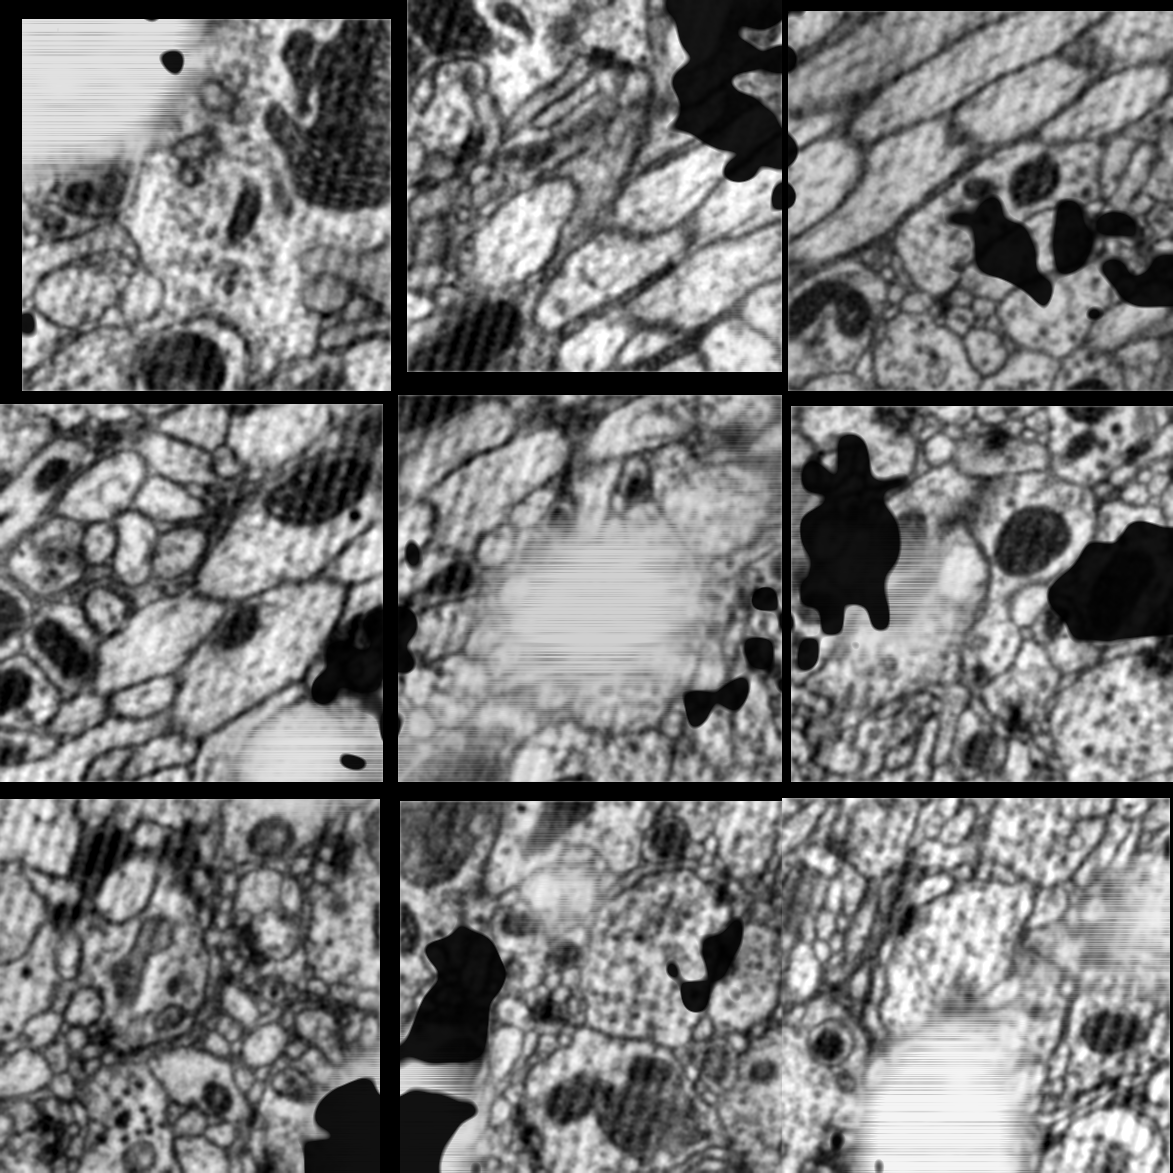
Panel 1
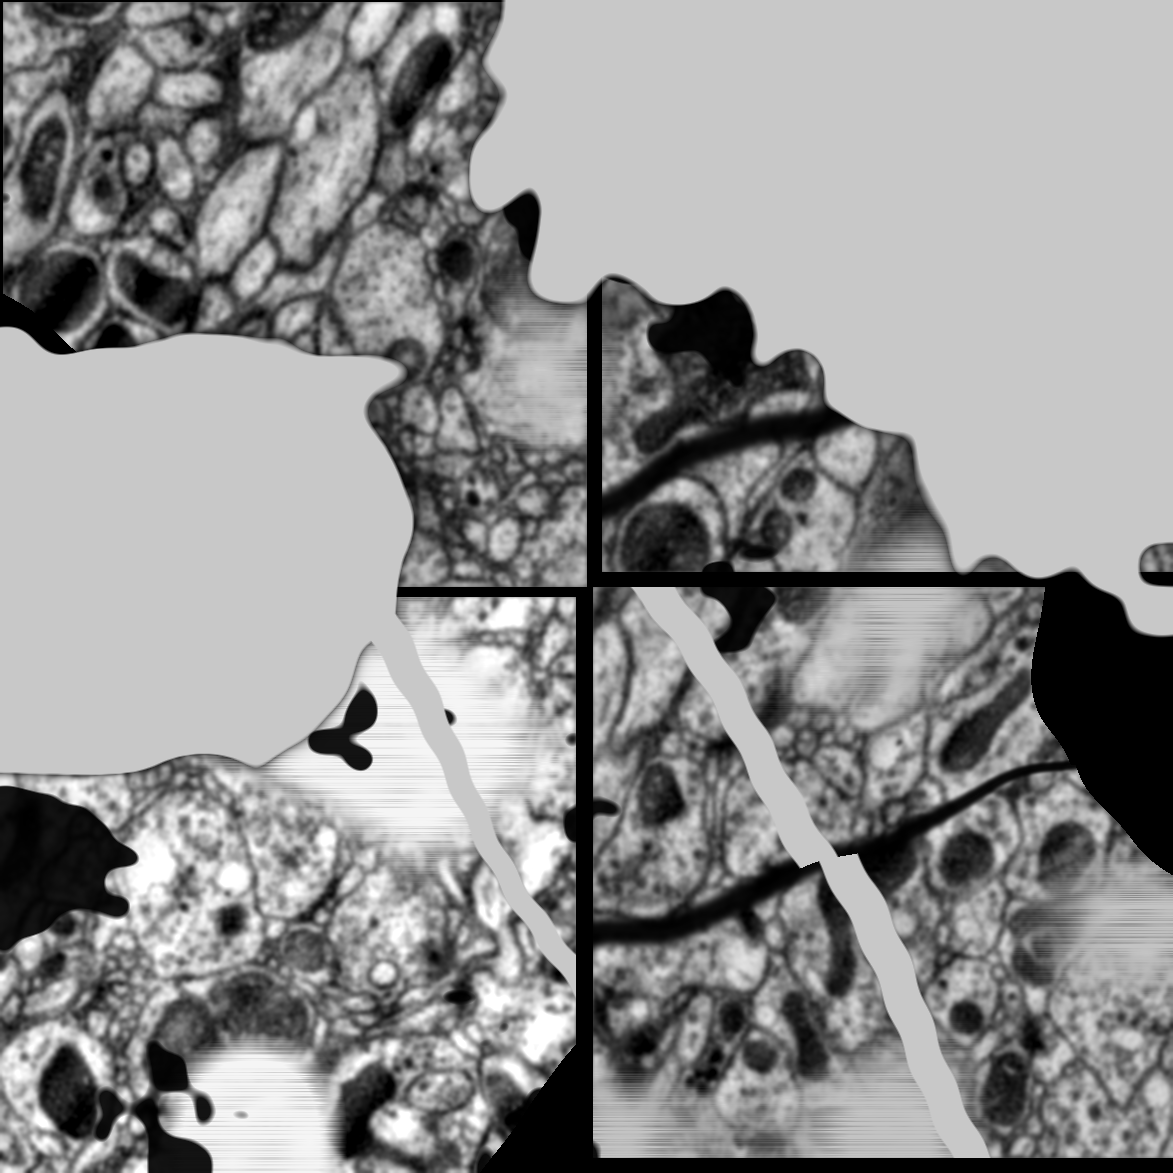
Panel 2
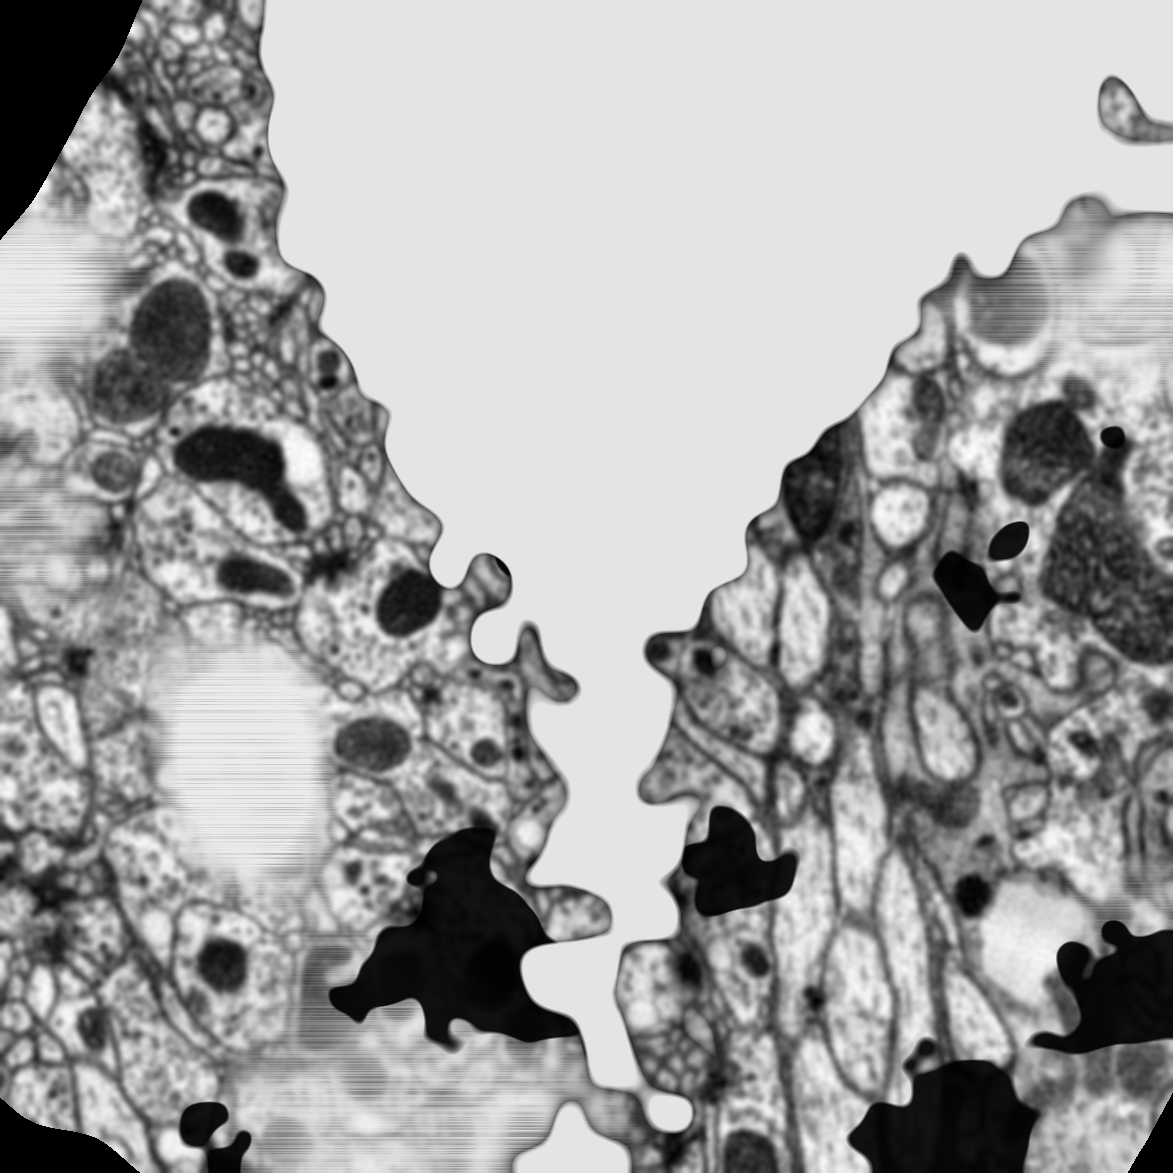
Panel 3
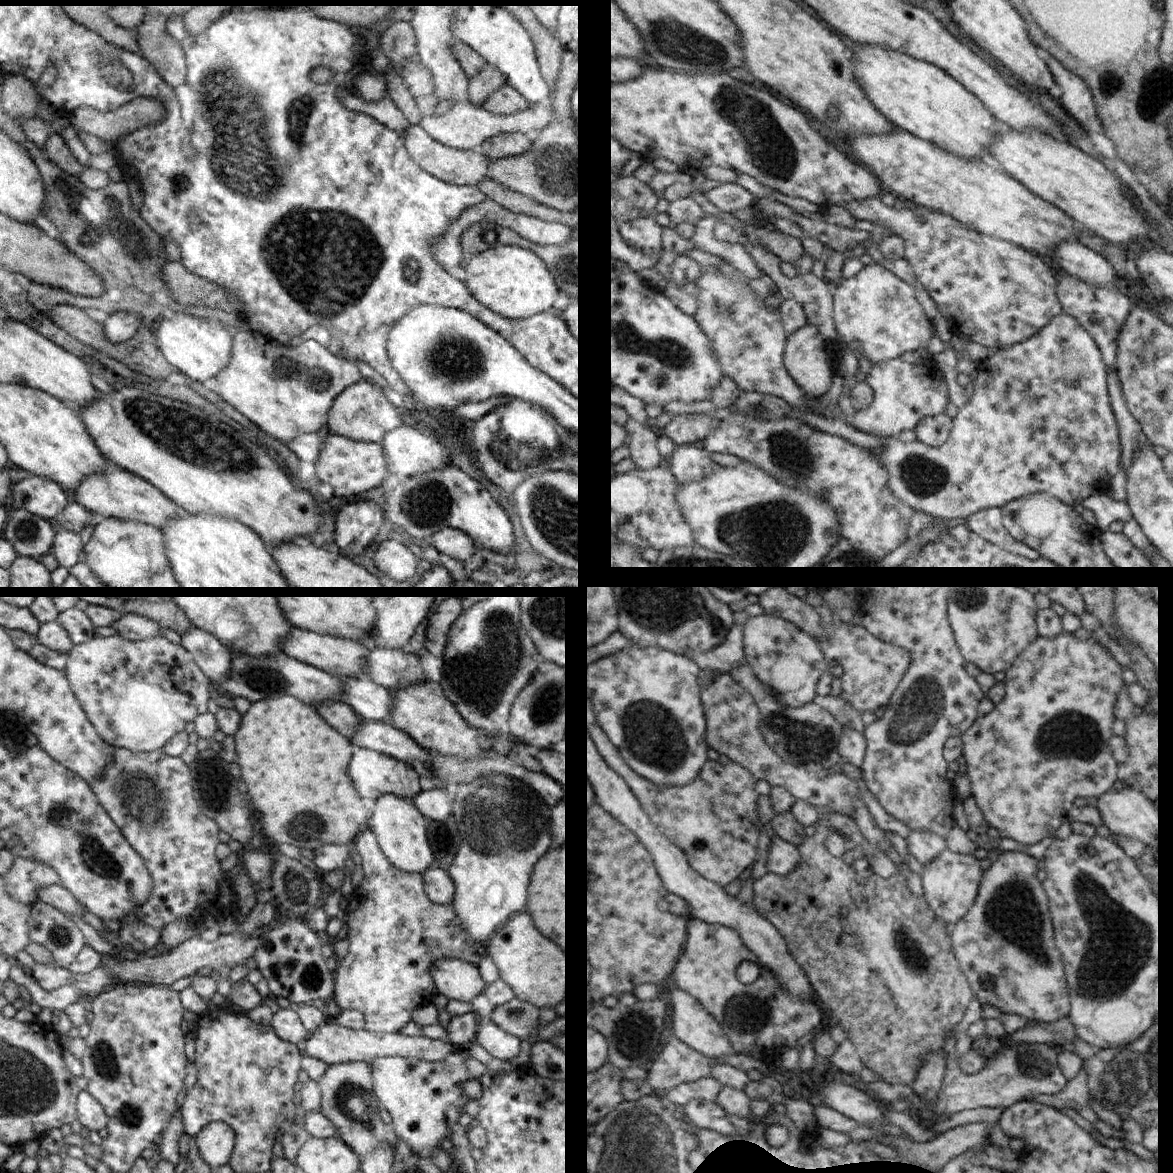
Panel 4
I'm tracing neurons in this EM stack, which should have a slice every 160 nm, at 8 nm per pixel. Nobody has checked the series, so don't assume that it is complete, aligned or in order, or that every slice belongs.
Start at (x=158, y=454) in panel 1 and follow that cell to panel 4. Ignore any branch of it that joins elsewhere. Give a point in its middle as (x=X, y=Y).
(x=351, y=468)

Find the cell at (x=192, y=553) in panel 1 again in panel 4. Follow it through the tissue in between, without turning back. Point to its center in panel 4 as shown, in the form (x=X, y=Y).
(x=394, y=559)

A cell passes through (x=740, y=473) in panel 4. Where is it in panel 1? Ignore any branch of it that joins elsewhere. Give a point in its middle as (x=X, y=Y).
(x=1026, y=604)

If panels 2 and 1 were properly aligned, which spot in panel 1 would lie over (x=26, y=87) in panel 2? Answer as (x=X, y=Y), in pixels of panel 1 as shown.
(x=40, y=436)

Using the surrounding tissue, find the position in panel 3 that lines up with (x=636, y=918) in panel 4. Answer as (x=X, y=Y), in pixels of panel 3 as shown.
(x=48, y=888)

